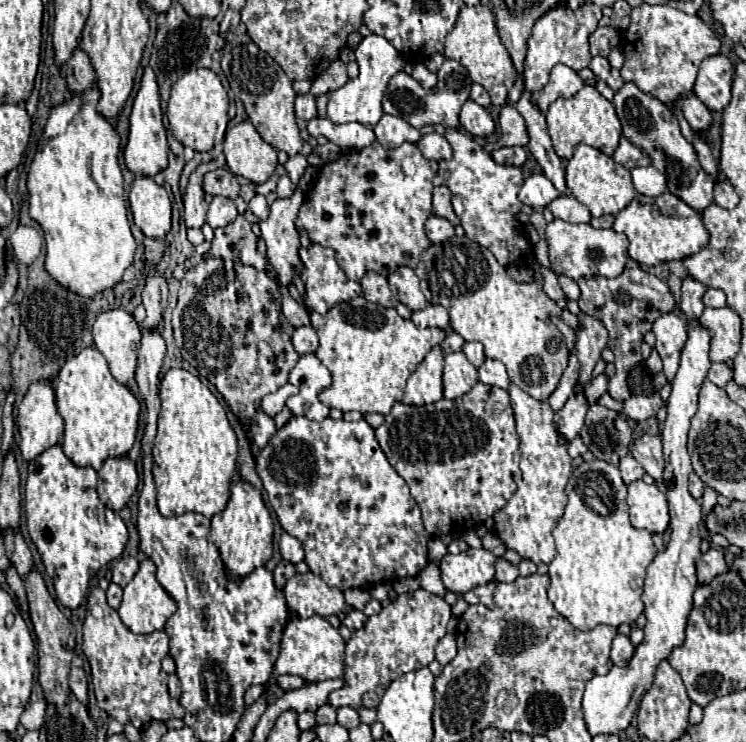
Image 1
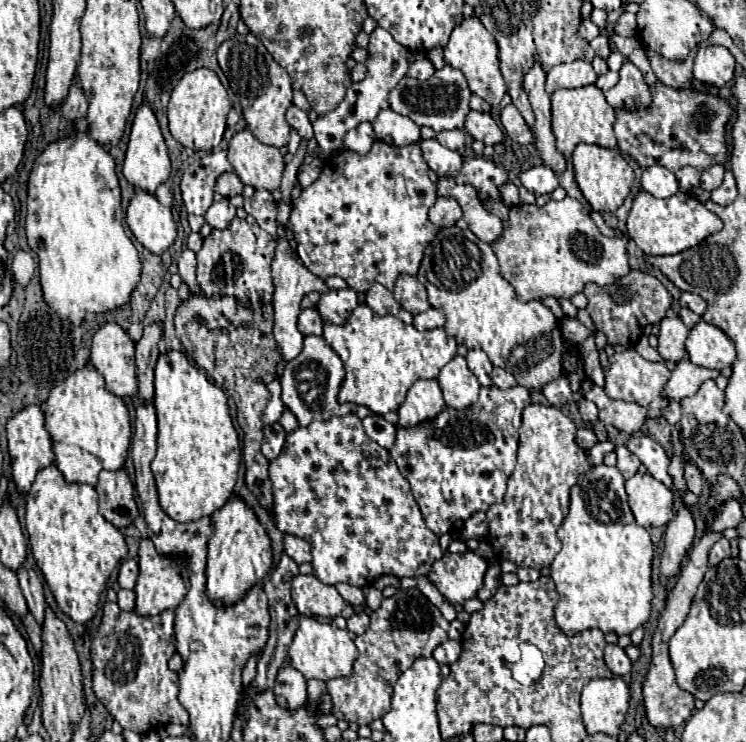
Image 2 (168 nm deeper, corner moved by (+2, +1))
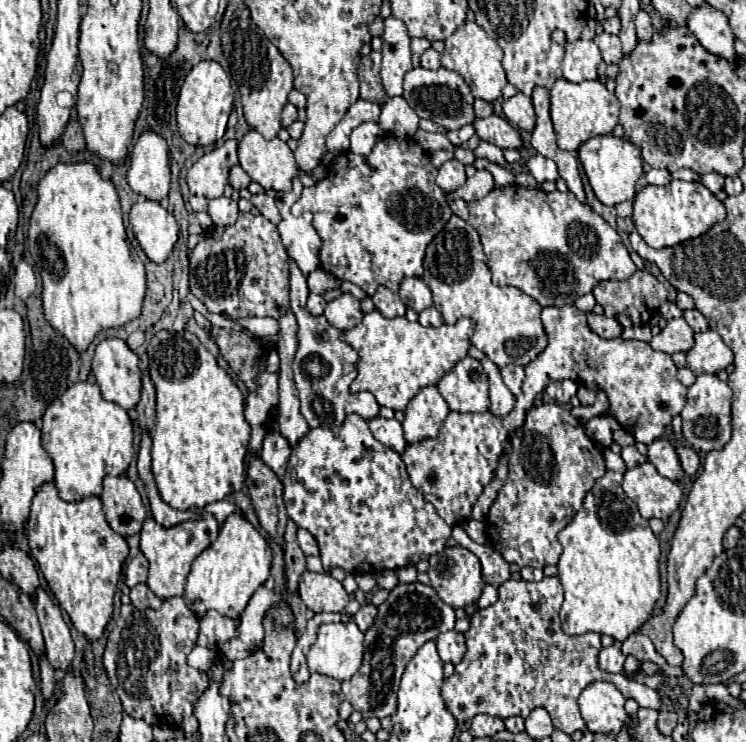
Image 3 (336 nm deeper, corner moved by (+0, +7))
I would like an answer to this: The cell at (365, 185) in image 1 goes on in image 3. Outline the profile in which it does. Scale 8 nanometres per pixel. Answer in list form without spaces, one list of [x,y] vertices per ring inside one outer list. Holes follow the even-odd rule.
[[[386,135],[374,145],[370,155],[342,153],[328,169],[328,175],[310,187],[304,187],[300,197],[300,205],[314,215],[312,225],[322,237],[320,267],[340,281],[346,279],[362,287],[368,295],[374,295],[380,285],[398,291],[404,277],[422,277],[426,247],[452,217],[446,193],[442,193],[434,181],[436,173],[438,169],[430,163],[428,151],[414,139]]]

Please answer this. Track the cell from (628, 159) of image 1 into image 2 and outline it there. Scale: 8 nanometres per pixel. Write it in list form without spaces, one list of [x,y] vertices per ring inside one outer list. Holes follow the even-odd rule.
[[[662,83],[650,89],[652,107],[646,111],[626,113],[616,109],[614,133],[618,149],[630,155],[644,167],[662,165],[670,171],[678,171],[684,165],[704,171],[712,163],[724,163],[726,157],[726,123],[730,119],[730,105],[710,93],[672,89]]]

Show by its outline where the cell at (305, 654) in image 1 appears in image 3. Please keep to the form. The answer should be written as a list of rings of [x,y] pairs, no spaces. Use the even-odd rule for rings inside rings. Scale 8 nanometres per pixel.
[[[354,621],[328,623],[318,629],[318,639],[308,653],[308,667],[312,673],[346,681],[360,669],[362,653],[364,633]]]

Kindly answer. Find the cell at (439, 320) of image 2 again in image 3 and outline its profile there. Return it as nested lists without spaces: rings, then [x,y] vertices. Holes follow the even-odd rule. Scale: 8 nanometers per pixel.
[[[435,307],[422,311],[418,316],[418,321],[424,327],[427,327],[428,323],[434,327],[439,327],[443,324],[442,316]]]

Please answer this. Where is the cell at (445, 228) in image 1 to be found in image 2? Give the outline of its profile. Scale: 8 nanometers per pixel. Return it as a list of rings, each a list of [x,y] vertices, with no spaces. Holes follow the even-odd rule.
[[[438,197],[428,211],[428,217],[436,229],[444,229],[444,227],[454,227],[456,221],[462,217],[462,211],[454,199]]]

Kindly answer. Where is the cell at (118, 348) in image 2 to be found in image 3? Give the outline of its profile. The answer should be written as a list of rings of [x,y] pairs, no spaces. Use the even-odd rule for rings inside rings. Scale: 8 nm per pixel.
[[[104,339],[96,347],[94,361],[92,361],[92,373],[96,377],[96,383],[98,383],[100,391],[102,391],[102,397],[106,401],[114,401],[126,411],[130,411],[132,407],[138,405],[140,391],[142,391],[140,359],[136,357],[134,351],[130,351],[130,347],[122,339]]]

